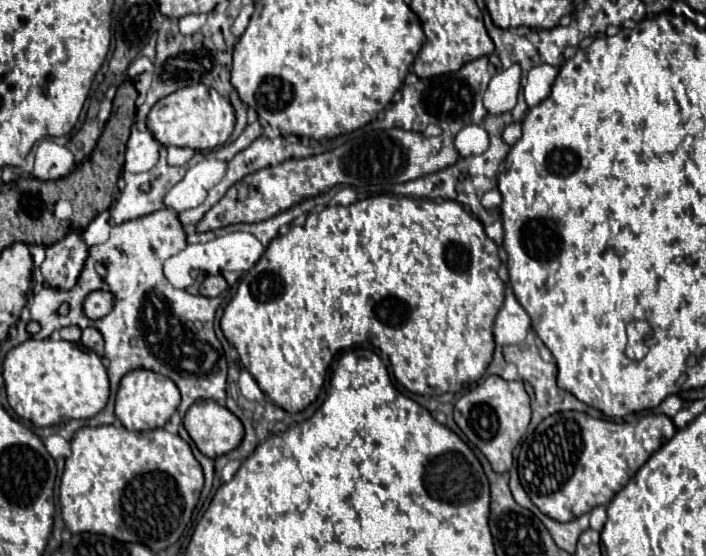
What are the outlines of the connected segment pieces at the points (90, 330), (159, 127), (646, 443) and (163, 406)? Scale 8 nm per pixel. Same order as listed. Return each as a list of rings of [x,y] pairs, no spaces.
[[[87,327],[87,329],[83,329],[81,343],[83,343],[87,349],[95,351],[97,355],[103,355],[103,335],[101,335],[95,327]]]
[[[191,85],[179,89],[177,93],[171,93],[169,97],[163,97],[153,105],[153,109],[147,115],[147,129],[161,145],[189,147],[195,151],[207,151],[223,145],[229,139],[233,125],[235,113],[229,101],[215,89],[209,89],[205,85]]]
[[[579,411],[555,413],[543,419],[533,431],[533,435],[527,437],[521,445],[521,453],[517,461],[521,485],[541,513],[549,515],[555,521],[573,521],[599,505],[607,505],[615,497],[615,493],[629,483],[629,479],[639,471],[639,467],[675,433],[677,427],[673,425],[671,417],[657,413],[649,413],[641,417],[635,425],[627,421],[615,423],[615,421],[595,419]]]
[[[135,369],[121,379],[119,393],[115,399],[115,415],[129,431],[149,431],[165,427],[165,423],[177,411],[179,403],[181,403],[179,389],[169,377],[147,369]]]

